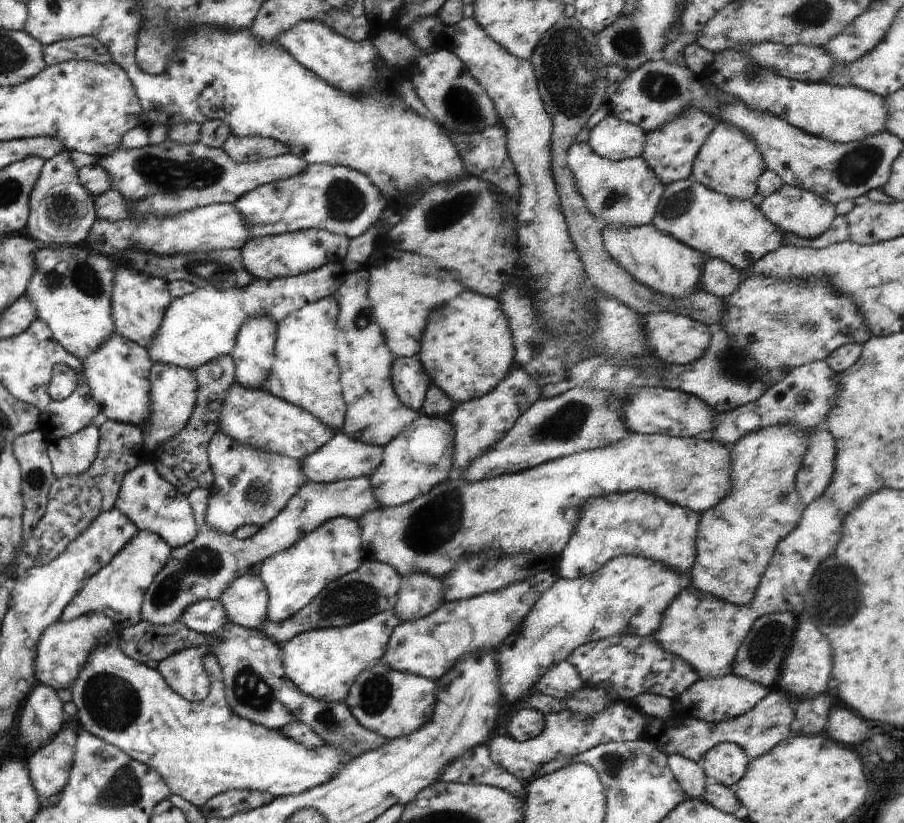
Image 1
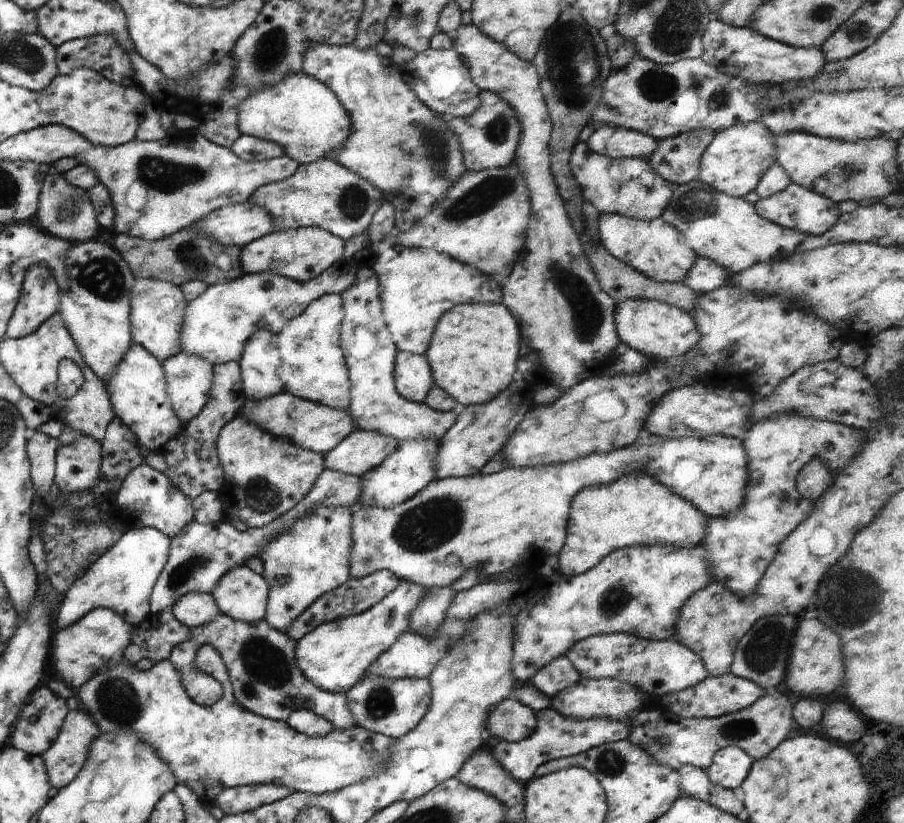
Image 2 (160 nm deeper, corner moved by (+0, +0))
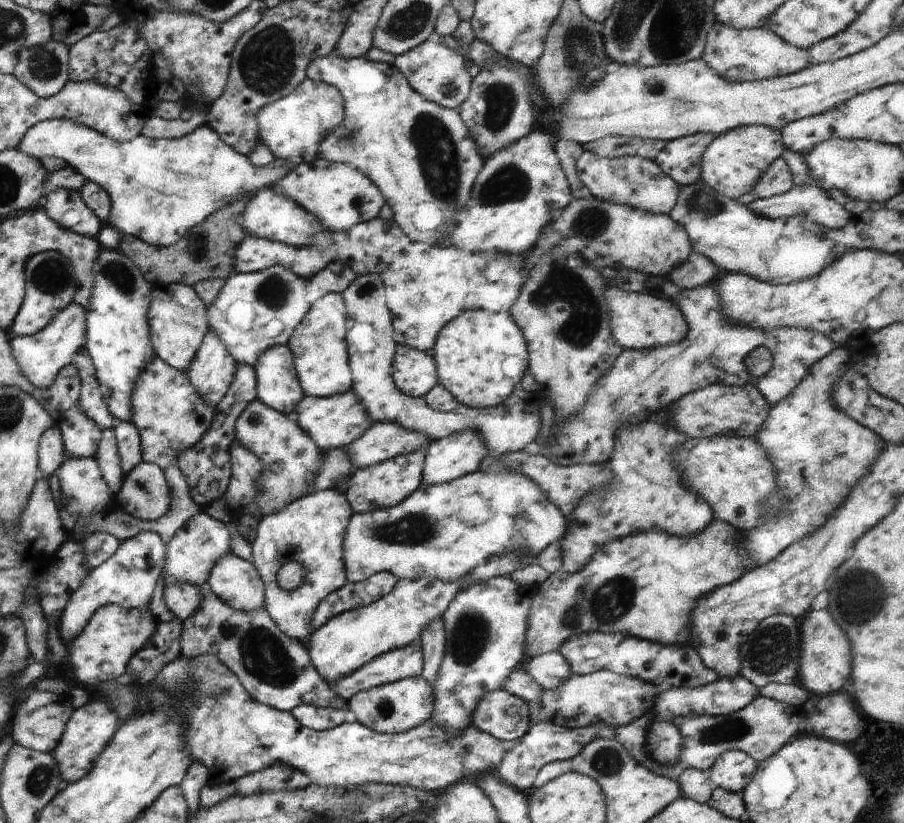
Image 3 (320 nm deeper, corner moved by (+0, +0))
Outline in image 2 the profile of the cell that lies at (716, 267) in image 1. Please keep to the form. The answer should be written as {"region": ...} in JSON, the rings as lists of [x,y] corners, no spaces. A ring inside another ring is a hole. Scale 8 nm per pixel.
{"region":[[[697,257],[692,269],[688,270],[683,284],[686,284],[694,292],[704,295],[724,286],[728,277],[727,269],[708,258]]]}

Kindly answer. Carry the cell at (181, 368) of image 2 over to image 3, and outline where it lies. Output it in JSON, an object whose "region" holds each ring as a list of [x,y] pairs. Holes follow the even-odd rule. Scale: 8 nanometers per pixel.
{"region":[[[209,331],[185,374],[190,386],[200,394],[200,398],[206,404],[215,406],[224,398],[228,386],[232,384],[236,364],[220,338],[216,338],[216,334]]]}

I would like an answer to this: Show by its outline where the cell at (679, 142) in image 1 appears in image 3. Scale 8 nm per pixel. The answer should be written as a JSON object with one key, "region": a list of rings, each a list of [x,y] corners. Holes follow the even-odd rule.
{"region":[[[697,133],[672,140],[656,156],[655,162],[678,185],[694,184],[701,179],[702,156],[716,137],[714,134]]]}

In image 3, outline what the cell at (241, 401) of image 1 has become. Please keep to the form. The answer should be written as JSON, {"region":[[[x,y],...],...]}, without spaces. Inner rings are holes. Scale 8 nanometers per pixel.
{"region":[[[352,390],[330,398],[302,396],[296,410],[292,410],[292,414],[289,416],[300,426],[300,430],[304,430],[308,434],[308,438],[312,438],[312,442],[322,452],[344,449],[356,438],[360,438],[373,424],[372,418],[368,418],[364,406],[360,404],[360,398],[356,398],[356,394]]]}

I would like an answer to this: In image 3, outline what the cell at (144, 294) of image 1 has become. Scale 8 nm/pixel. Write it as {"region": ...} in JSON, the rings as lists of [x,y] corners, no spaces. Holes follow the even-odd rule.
{"region":[[[160,284],[152,286],[150,309],[147,313],[151,330],[151,344],[155,357],[172,368],[186,372],[192,358],[196,356],[200,344],[208,330],[208,312],[202,300],[192,287],[186,284]]]}

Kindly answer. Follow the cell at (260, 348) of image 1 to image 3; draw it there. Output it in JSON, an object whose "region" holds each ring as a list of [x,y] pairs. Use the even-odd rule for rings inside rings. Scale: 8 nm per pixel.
{"region":[[[287,345],[272,346],[256,358],[256,401],[289,416],[305,396],[300,388],[292,352]]]}

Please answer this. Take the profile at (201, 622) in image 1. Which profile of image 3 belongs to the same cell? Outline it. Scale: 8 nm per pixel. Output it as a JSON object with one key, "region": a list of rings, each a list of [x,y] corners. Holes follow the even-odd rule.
{"region":[[[174,582],[164,588],[166,606],[182,622],[200,610],[200,602],[204,602],[204,594],[199,586]]]}

